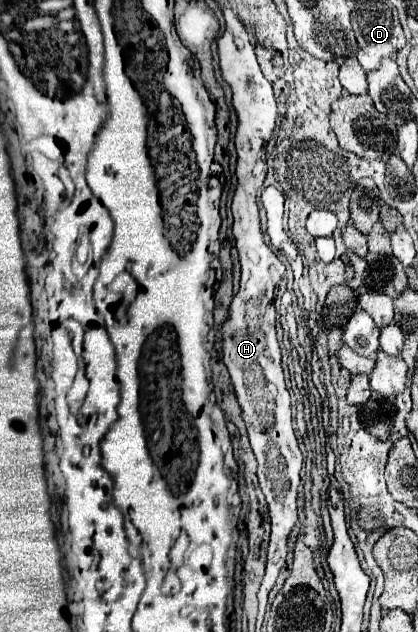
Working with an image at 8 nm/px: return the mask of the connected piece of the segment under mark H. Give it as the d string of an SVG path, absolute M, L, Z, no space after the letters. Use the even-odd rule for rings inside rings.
M226 16L226 32L218 38L218 54L220 54L220 70L224 80L232 86L232 104L238 114L238 130L236 130L238 188L232 200L232 214L234 214L232 234L242 264L240 292L234 296L230 306L230 318L222 326L222 334L224 334L222 352L224 352L224 364L232 378L232 386L242 406L242 418L246 422L248 438L258 460L260 488L266 496L270 520L272 520L268 568L264 582L258 590L260 614L264 614L268 592L272 590L278 572L286 566L288 536L292 528L298 524L296 502L298 502L298 486L300 486L300 470L302 470L302 452L298 448L298 440L292 428L290 394L284 384L284 372L280 364L280 348L276 340L276 324L274 324L276 322L274 296L278 292L286 268L262 238L258 204L256 204L256 192L262 188L268 172L266 144L276 128L278 108L272 94L272 86L262 76L262 70L256 62L250 36L244 24L236 16Z

